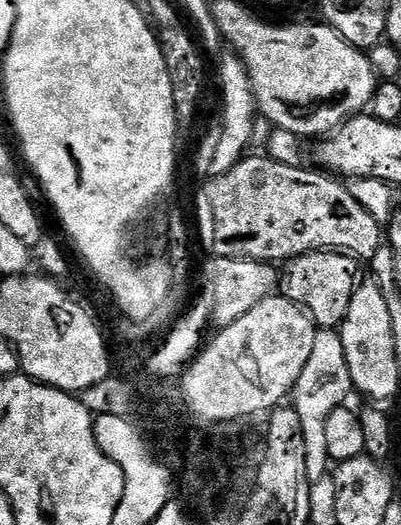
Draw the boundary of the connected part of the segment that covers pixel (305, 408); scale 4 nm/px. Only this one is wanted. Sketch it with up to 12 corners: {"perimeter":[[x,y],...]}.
{"perimeter":[[318,328],[291,392],[307,475],[331,469],[327,419],[354,392],[337,329]]}

